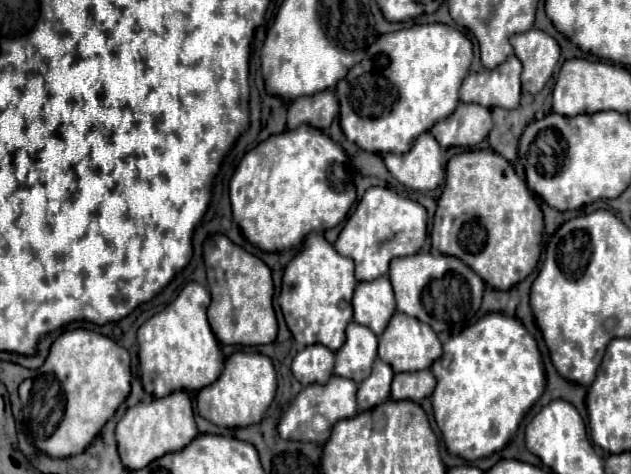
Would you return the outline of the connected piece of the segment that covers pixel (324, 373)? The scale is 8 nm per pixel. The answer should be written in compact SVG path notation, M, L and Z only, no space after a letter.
M309 345L303 351L297 353L293 359L293 375L295 379L305 387L311 383L325 385L329 377L333 375L333 363L335 363L335 353L327 349L325 345Z

